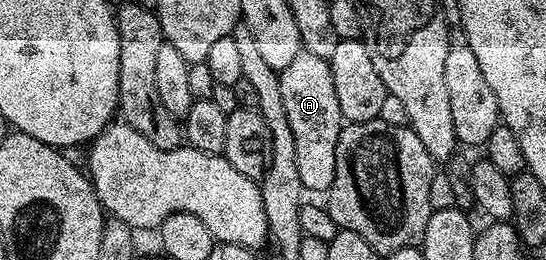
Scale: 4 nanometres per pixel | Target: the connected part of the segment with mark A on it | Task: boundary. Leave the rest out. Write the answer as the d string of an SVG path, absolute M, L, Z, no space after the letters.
M302 49L295 61L280 71L279 90L283 96L283 109L287 112L287 125L291 125L291 133L295 136L299 181L303 181L306 192L328 192L331 181L335 181L335 145L339 145L343 126L328 59L315 57L315 53Z

